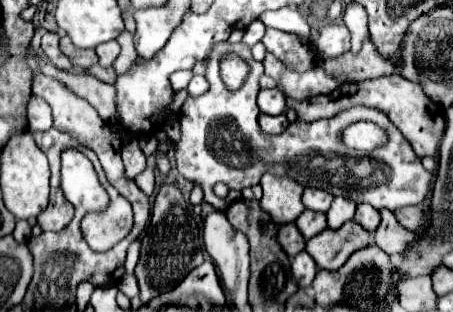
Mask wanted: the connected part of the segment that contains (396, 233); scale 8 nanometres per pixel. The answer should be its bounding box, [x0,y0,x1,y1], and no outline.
[374,209,416,255]

